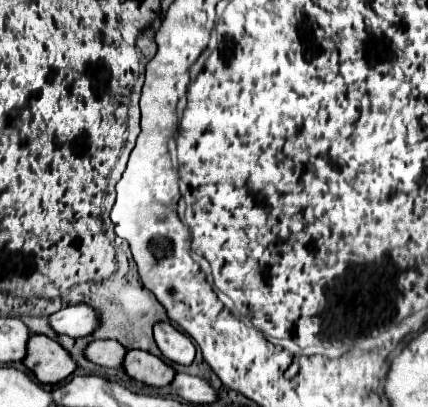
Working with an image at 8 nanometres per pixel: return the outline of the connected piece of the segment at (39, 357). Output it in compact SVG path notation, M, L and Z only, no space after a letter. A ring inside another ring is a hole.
M46 335L30 337L24 365L38 377L40 383L60 383L76 369L76 361L70 353Z

